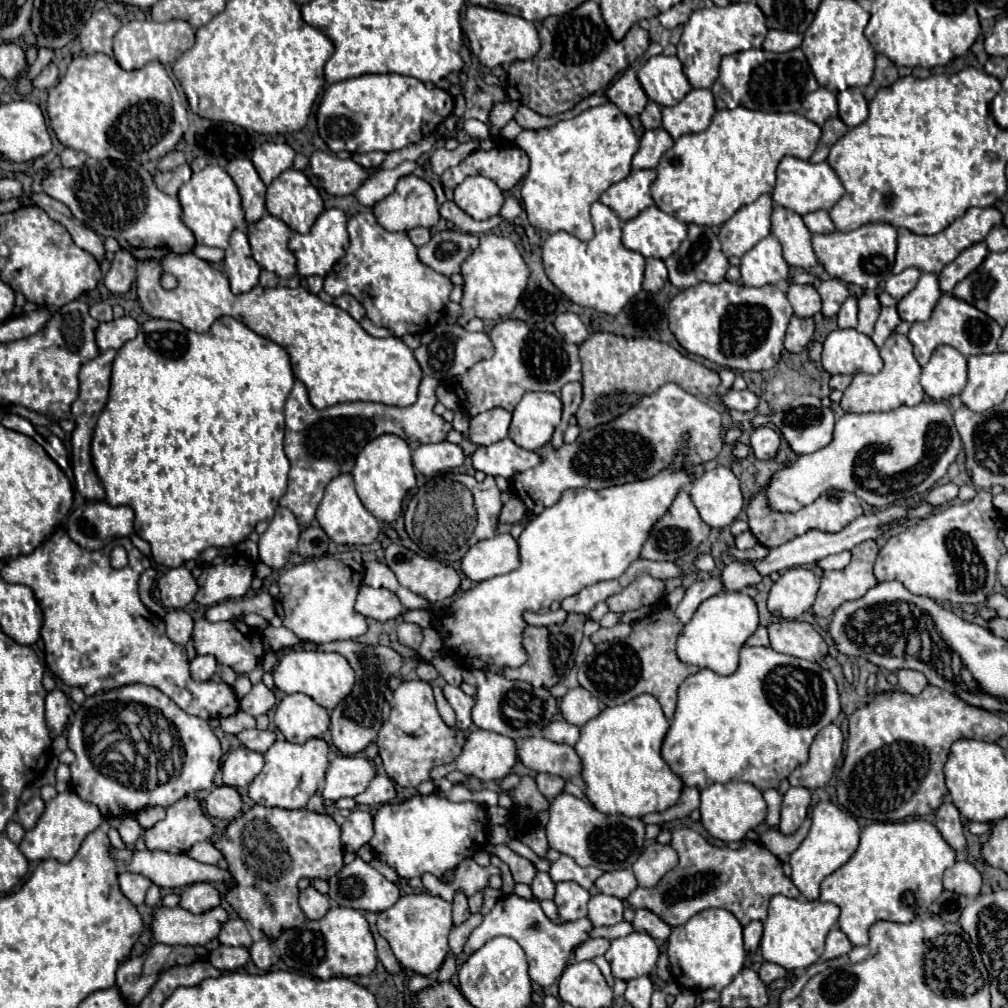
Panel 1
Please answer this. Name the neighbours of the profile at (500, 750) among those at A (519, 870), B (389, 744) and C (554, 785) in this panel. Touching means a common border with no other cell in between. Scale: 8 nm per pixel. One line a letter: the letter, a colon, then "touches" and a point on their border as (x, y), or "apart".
A: apart
B: touches (448, 763)
C: apart

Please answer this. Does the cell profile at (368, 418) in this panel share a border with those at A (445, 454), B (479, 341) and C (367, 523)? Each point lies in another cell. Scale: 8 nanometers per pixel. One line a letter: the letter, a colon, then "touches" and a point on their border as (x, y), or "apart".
A: touches (428, 443)
B: touches (433, 377)
C: touches (325, 488)

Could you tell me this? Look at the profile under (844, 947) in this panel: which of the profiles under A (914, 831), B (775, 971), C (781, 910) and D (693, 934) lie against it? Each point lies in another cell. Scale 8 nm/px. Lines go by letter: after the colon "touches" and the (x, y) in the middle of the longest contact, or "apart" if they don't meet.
A: touches (845, 935)
B: apart
C: touches (824, 942)
D: apart

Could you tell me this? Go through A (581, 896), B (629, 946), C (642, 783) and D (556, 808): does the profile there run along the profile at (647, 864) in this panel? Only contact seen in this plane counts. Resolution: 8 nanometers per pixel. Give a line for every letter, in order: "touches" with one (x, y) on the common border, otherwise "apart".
A: apart
B: apart
C: apart
D: touches (638, 855)

